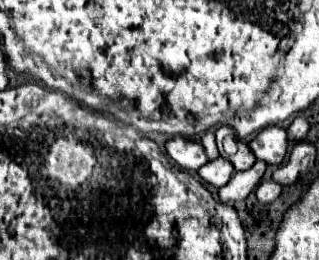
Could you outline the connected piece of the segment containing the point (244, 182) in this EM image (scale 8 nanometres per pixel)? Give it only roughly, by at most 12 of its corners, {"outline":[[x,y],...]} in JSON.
{"outline":[[258,160],[250,170],[234,172],[220,188],[220,200],[244,200],[260,184],[268,164]]}

